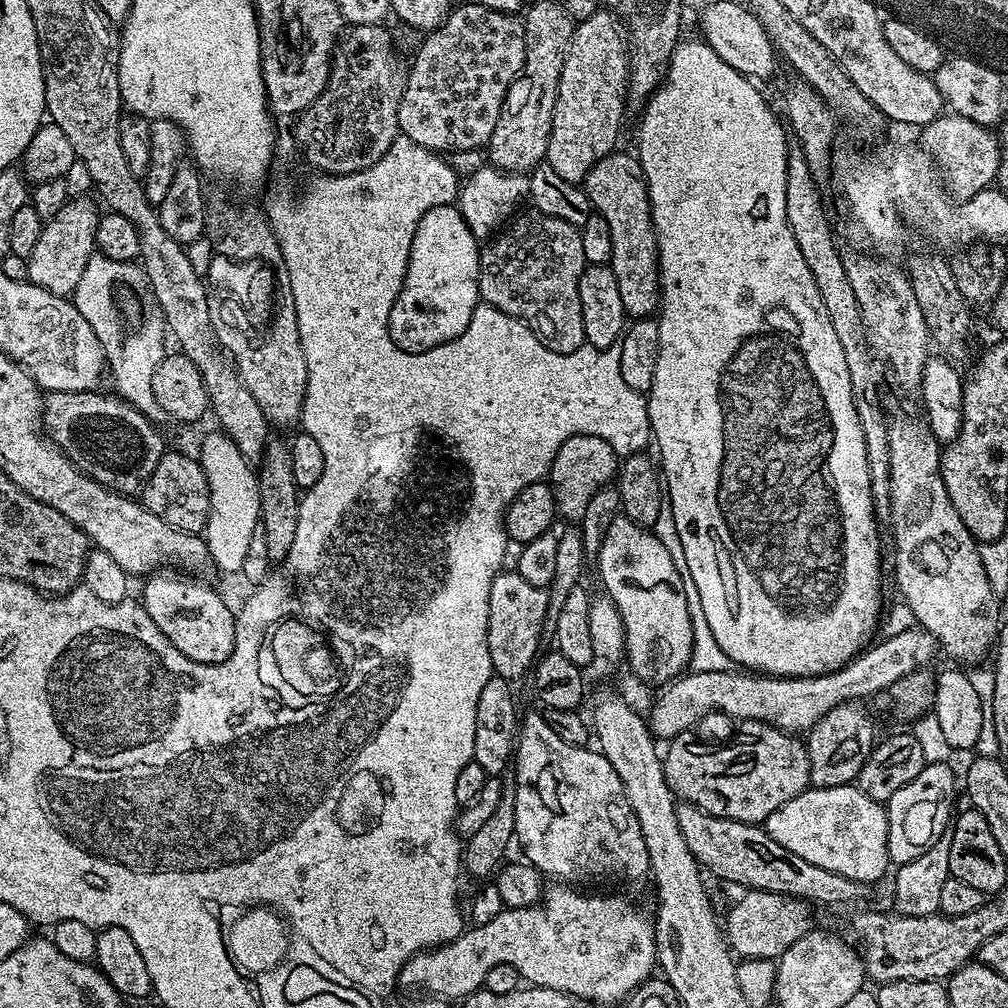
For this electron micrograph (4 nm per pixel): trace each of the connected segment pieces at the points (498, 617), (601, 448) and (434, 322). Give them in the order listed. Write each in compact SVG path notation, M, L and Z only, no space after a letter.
M502 570L494 578L494 586L490 586L490 618L488 619L488 649L490 662L495 675L503 680L516 682L519 676L527 677L541 655L540 636L545 635L544 623L548 613L548 593L543 588L532 586L515 570Z
M578 434L574 438L566 438L566 442L562 442L562 446L554 458L550 473L550 483L556 499L557 513L563 519L565 516L568 522L579 522L586 514L586 505L589 504L590 498L594 498L594 494L598 494L598 490L609 487L617 475L618 457L616 451L610 446L610 442L606 442L602 438L594 438L590 434Z
M438 204L418 222L414 230L412 249L409 252L408 269L401 292L390 310L388 333L404 352L428 351L439 344L450 343L463 334L470 324L471 315L480 299L480 249L476 235L466 226L459 207Z

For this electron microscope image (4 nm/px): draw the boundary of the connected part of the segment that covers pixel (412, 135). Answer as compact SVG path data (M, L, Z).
M479 2L473 4L464 4L453 7L449 11L444 23L436 29L435 32L427 33L423 37L424 45L416 52L416 57L410 60L408 70L408 81L406 82L406 90L402 94L402 102L398 106L398 122L400 123L400 132L406 138L410 138L414 142L418 142L418 146L429 148L431 152L439 152L441 154L449 154L448 152L468 152L471 148L483 149L488 143L490 134L494 134L494 126L500 117L500 111L504 105L506 94L510 90L510 86L520 76L520 71L524 68L524 55L526 54L526 42L524 41L524 26L519 15L510 12L499 12L496 9L488 9Z

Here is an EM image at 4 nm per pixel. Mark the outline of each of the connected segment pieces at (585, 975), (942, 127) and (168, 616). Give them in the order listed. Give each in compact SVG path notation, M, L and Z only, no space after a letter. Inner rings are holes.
M563 882L553 883L545 887L539 904L533 904L531 908L505 908L498 918L469 927L456 940L412 956L402 966L399 987L417 988L420 994L459 1002L471 992L483 989L486 973L492 967L512 964L521 981L537 988L562 990L580 1002L593 1000L596 1004L616 1004L619 1000L620 1003L627 1001L632 991L653 975L658 964L653 921L649 917L647 920L630 901L620 896L583 896L580 892L583 891Z
M942 114L919 132L919 147L932 159L943 187L945 184L952 191L953 201L970 200L984 188L993 187L1000 165L1000 141L985 125L955 114Z
M160 570L149 575L143 581L145 584L142 603L146 612L150 614L150 618L154 618L154 624L158 626L158 630L162 630L162 634L166 634L166 638L170 638L170 642L178 646L182 654L186 654L186 658L203 664L221 664L223 660L230 658L234 650L236 617L233 609L228 609L227 602L210 585L203 584L192 576L195 575L181 574L176 570Z

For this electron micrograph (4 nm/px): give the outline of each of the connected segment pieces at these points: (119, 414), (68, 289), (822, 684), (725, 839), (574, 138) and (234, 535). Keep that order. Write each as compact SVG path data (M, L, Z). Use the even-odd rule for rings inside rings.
M100 390L47 393L44 396L44 432L90 478L105 484L114 492L139 493L144 487L144 481L150 478L150 474L154 474L154 466L158 466L163 458L166 445L156 429L159 427L141 414L133 404L127 404L116 394L103 396L102 393Z
M72 198L54 218L50 218L34 246L34 254L27 257L31 283L42 286L42 290L50 290L50 294L71 297L82 274L86 271L86 262L96 251L96 227L101 213L88 198Z
M911 627L905 632L894 633L889 640L884 640L881 644L873 643L860 655L854 657L850 663L845 664L836 672L828 673L827 676L776 677L767 674L749 674L744 670L715 672L714 674L689 671L687 674L681 674L659 689L660 697L653 702L652 713L647 713L646 716L648 727L651 728L653 737L670 742L675 736L685 735L689 731L687 728L694 727L699 720L706 719L711 712L721 712L724 716L736 716L737 721L762 720L770 726L781 728L784 732L807 733L823 716L830 714L830 710L834 710L834 706L847 700L876 696L879 692L880 695L887 693L888 688L894 682L898 682L898 678L906 678L906 674L919 668L928 668L931 665L931 660L935 658L936 652L938 653L935 637L931 636L925 628Z
M687 802L677 803L676 813L678 830L682 838L686 838L686 846L690 846L690 854L694 854L701 869L708 871L709 868L718 879L741 884L741 889L777 892L813 905L848 904L866 892L865 885L856 880L834 874L834 870L822 870L822 866L814 866L806 862L806 858L798 858L798 854L786 850L786 846L778 846L763 827L711 816Z
M597 10L573 27L568 40L546 157L546 163L554 166L566 182L583 182L588 171L617 147L628 95L628 46L625 33L616 29L616 23L613 13Z
M215 430L200 444L200 453L198 453L198 459L202 470L206 474L208 479L208 485L210 486L210 514L208 515L208 524L205 526L202 533L204 541L208 543L208 554L213 565L217 564L224 572L236 572L236 574L243 573L244 563L246 562L246 553L248 547L250 547L250 538L254 538L254 526L260 523L260 485L258 483L257 473L254 471L253 465L250 461L239 452L238 446L231 440L228 435L225 435L223 431Z

